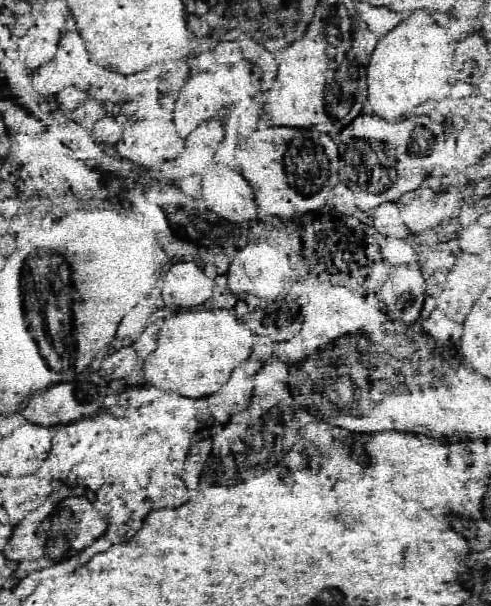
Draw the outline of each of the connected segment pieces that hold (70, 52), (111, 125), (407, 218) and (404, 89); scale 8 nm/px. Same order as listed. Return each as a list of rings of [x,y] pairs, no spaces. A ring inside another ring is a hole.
[[[65,31],[59,47],[57,47],[57,53],[53,59],[49,59],[43,67],[37,67],[33,71],[33,87],[45,95],[45,97],[51,97],[51,95],[57,95],[63,87],[67,85],[75,85],[83,91],[87,91],[89,95],[93,95],[95,99],[103,101],[103,103],[123,103],[123,101],[129,101],[129,99],[139,99],[141,91],[143,91],[143,85],[155,75],[155,67],[153,69],[143,69],[139,73],[133,73],[133,75],[119,75],[117,71],[111,71],[111,69],[105,69],[101,63],[97,63],[93,59],[93,55],[87,51],[83,39],[75,33],[75,31]]]
[[[103,117],[101,121],[97,121],[91,129],[91,133],[101,141],[101,143],[109,143],[109,145],[117,145],[121,135],[123,135],[123,127],[117,123],[117,119],[113,117]]]
[[[427,175],[415,191],[401,195],[397,207],[407,229],[413,235],[419,235],[445,219],[453,219],[463,207],[459,197],[459,179],[455,175]]]
[[[425,9],[405,15],[385,37],[375,45],[373,59],[367,71],[367,91],[371,109],[395,121],[405,117],[413,107],[423,105],[447,81],[451,67],[451,43],[447,31],[439,27],[433,15]]]

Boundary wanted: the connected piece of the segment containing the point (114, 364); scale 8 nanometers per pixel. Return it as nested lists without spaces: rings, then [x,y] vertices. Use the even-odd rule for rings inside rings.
[[[127,345],[103,359],[103,371],[111,379],[127,379],[131,375],[131,371],[137,367],[137,363],[139,363],[139,355],[137,355],[135,347]]]

